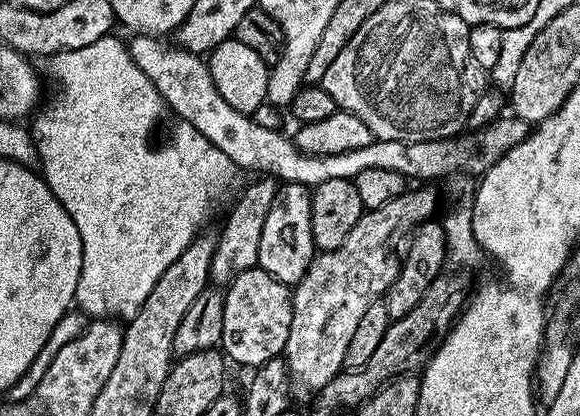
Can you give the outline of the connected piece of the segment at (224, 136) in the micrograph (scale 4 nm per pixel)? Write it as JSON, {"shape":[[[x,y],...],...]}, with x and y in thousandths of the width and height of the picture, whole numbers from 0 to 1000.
{"shape":[[[234,82],[226,91],[229,96],[224,96],[221,106],[221,125],[238,159],[238,168],[245,168],[245,178],[252,178],[252,188],[259,188],[259,197],[266,197],[278,243],[288,257],[291,250],[310,276],[309,286],[316,296],[334,303],[334,313],[341,313],[341,322],[362,332],[362,341],[369,341],[369,351],[376,351],[376,361],[383,361],[383,370],[390,370],[390,380],[397,380],[397,389],[403,389],[409,406],[421,411],[422,404],[428,413],[438,413],[434,418],[457,418],[474,425],[483,438],[526,442],[534,457],[547,452],[555,438],[569,438],[576,428],[612,435],[614,423],[624,418],[624,409],[645,409],[647,404],[652,409],[679,409],[705,435],[717,433],[710,438],[752,438],[745,433],[755,430],[757,423],[769,423],[776,413],[833,418],[847,394],[859,389],[859,380],[866,380],[866,370],[872,370],[886,351],[893,351],[893,341],[905,337],[914,315],[909,293],[895,288],[891,279],[876,274],[867,284],[853,286],[847,298],[836,300],[819,322],[793,322],[771,337],[700,341],[698,337],[652,337],[643,332],[638,351],[622,351],[619,361],[595,361],[590,370],[555,370],[553,375],[528,370],[498,329],[495,337],[486,322],[488,315],[445,303],[445,296],[434,288],[433,276],[403,264],[403,257],[397,255],[395,245],[390,245],[388,236],[383,236],[383,226],[376,221],[357,151],[340,127],[324,125],[297,101],[281,106],[284,101],[281,94],[266,87]]]}

